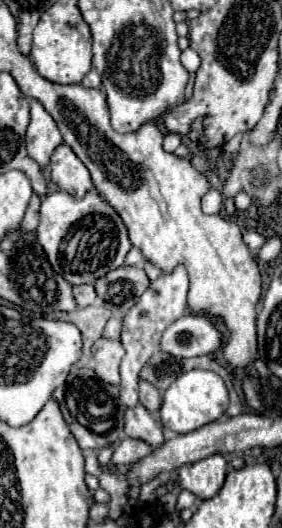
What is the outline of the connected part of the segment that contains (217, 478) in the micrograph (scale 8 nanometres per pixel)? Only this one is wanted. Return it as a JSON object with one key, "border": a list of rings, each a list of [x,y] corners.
{"border":[[[223,454],[207,456],[199,462],[185,464],[179,468],[179,484],[181,488],[193,492],[199,500],[213,498],[223,486],[227,474],[227,462]]]}

